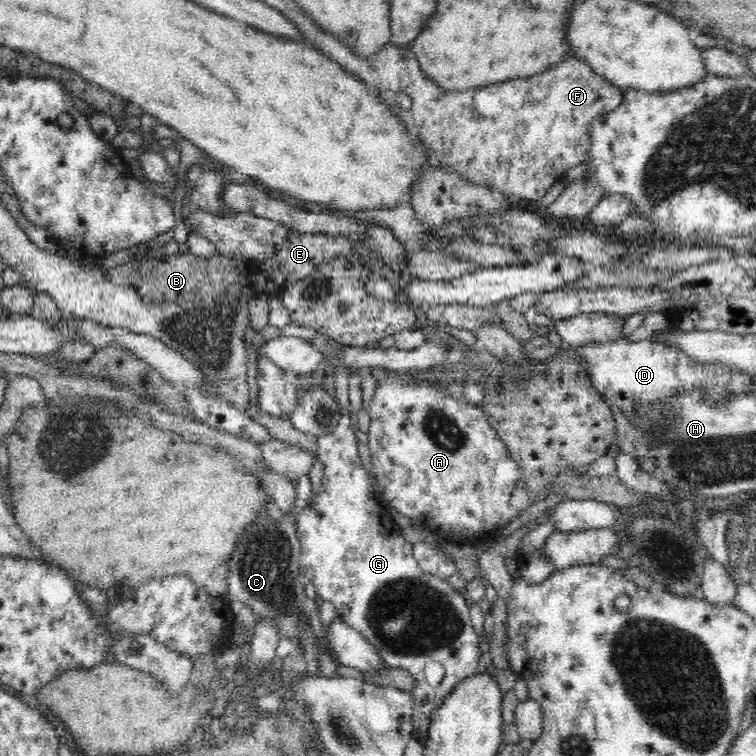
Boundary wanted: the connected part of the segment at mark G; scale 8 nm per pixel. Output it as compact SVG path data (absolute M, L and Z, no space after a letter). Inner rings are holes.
M344 414L341 421L338 424L338 428L326 436L320 436L317 441L317 458L322 462L324 468L321 470L321 475L317 477L317 485L315 487L314 496L308 502L298 519L295 521L295 532L298 541L300 542L300 572L303 574L303 580L313 582L315 590L317 591L317 596L326 600L326 602L332 602L334 604L339 618L342 622L350 628L354 628L357 632L360 632L368 644L372 645L374 651L376 651L377 657L381 660L381 666L385 668L402 668L402 670L407 670L408 674L413 677L414 682L410 689L405 690L412 697L412 710L411 710L411 721L412 721L412 737L418 742L424 742L428 734L428 728L431 723L431 718L433 712L441 706L444 697L456 686L456 683L463 678L472 676L478 672L478 660L482 656L483 650L480 649L480 636L476 634L476 628L472 625L470 617L468 615L468 600L463 597L462 592L458 592L450 583L441 580L436 577L433 578L427 575L420 568L418 560L413 556L413 543L406 542L402 536L402 527L393 523L390 520L391 517L382 514L382 512L389 512L387 507L392 507L388 501L385 502L374 500L373 495L378 492L371 490L371 480L369 479L368 472L364 469L362 461L360 460L360 452L358 452L358 441L356 435L354 434L354 421L350 416ZM436 660L440 662L444 667L445 674L443 679L436 687L430 687L428 681L426 681L426 676L424 676L424 666L428 664L428 661Z

